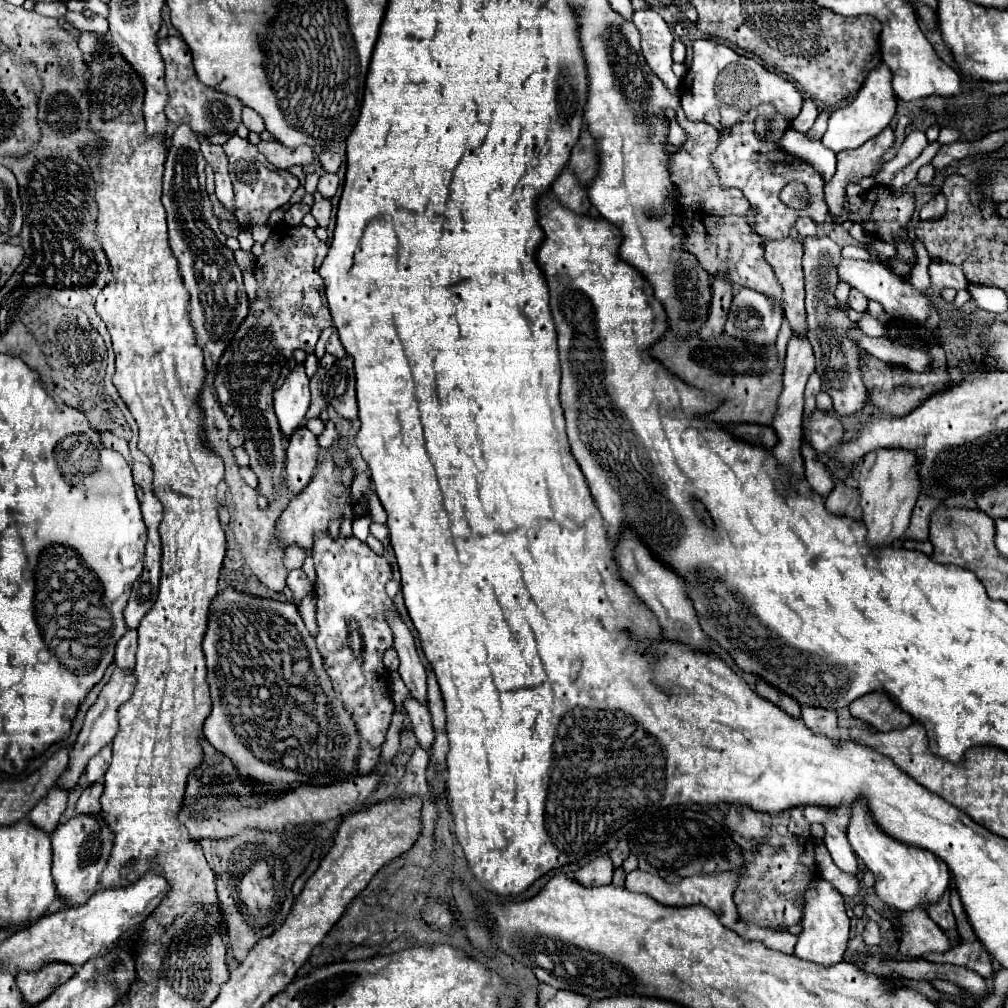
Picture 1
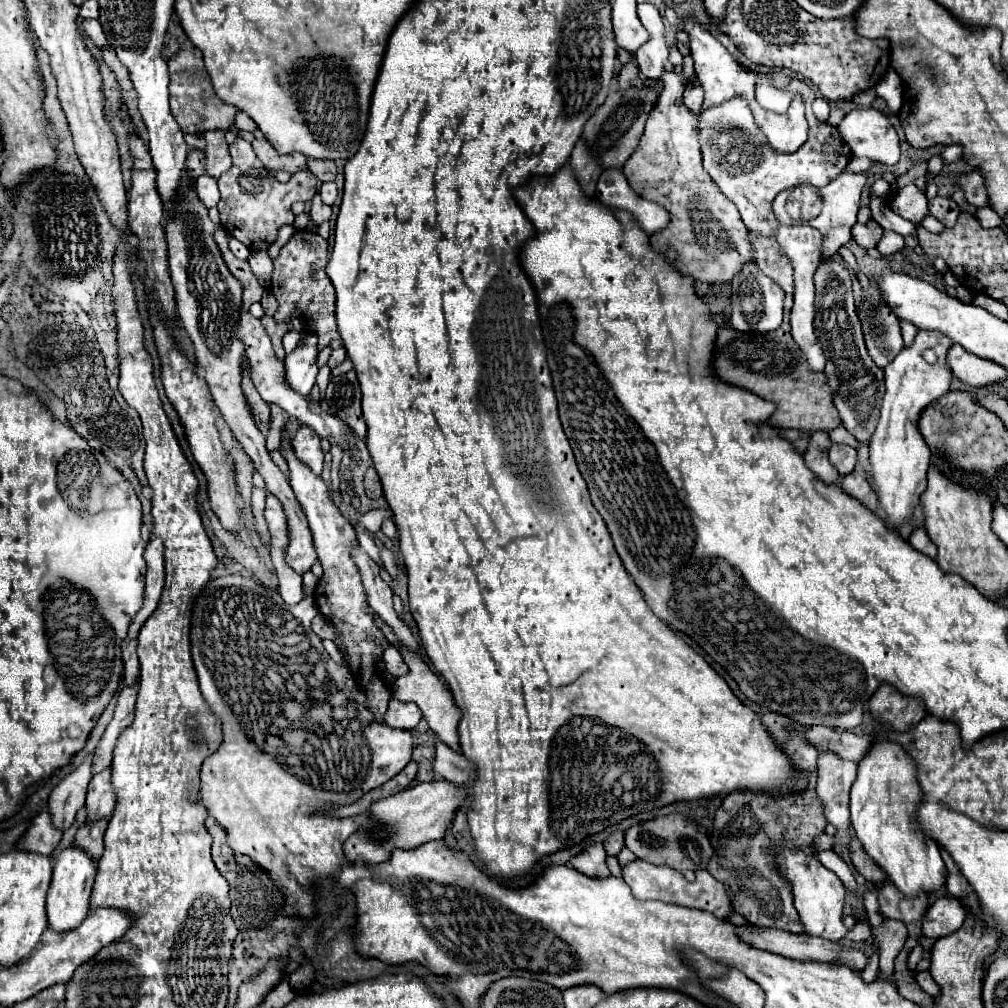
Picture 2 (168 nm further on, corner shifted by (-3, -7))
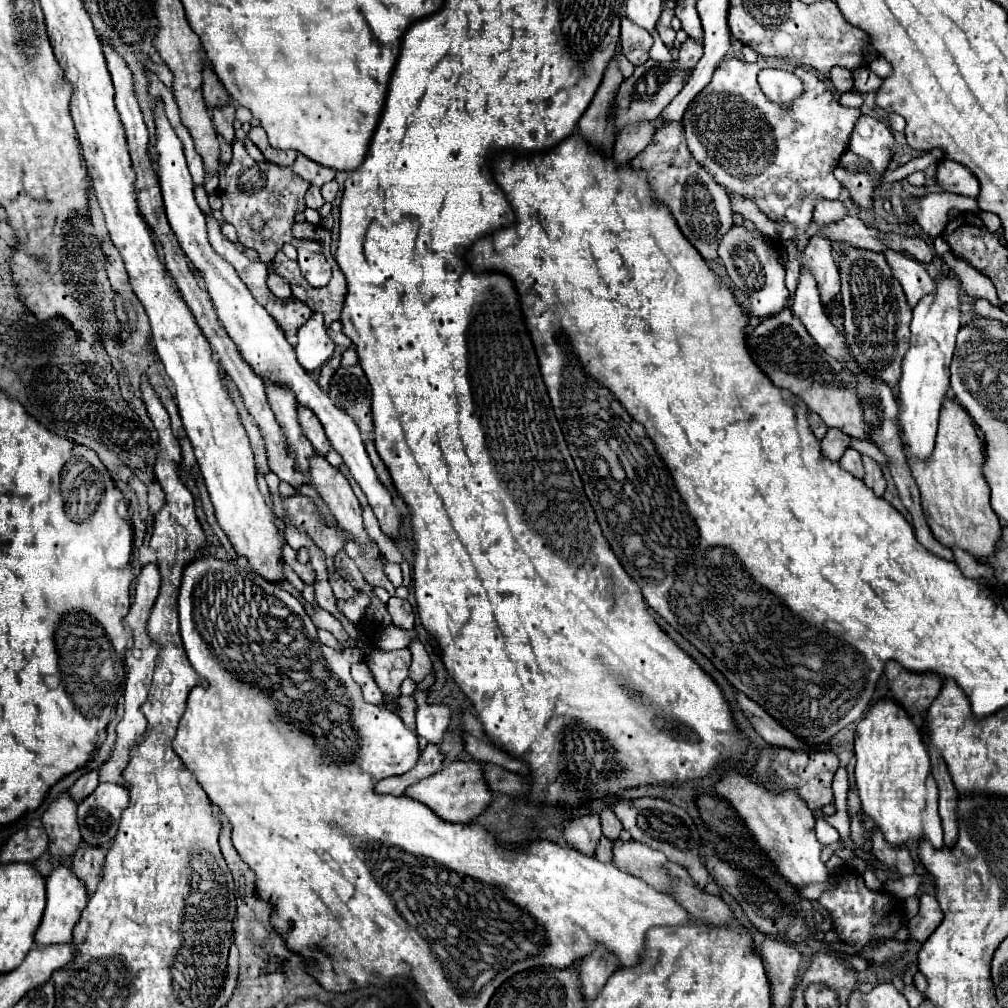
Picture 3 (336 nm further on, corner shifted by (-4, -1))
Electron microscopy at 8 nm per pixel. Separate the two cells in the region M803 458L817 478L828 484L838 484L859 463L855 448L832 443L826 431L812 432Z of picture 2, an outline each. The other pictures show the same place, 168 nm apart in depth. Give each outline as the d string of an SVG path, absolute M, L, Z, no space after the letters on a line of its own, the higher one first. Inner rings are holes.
M812 432L808 449L803 454L805 464L818 479L822 479L828 484L838 484L841 480L839 472L829 460L829 448L831 448L831 438L828 432Z
M832 443L829 448L829 460L839 472L840 478L852 473L858 464L858 455L855 448L850 445Z

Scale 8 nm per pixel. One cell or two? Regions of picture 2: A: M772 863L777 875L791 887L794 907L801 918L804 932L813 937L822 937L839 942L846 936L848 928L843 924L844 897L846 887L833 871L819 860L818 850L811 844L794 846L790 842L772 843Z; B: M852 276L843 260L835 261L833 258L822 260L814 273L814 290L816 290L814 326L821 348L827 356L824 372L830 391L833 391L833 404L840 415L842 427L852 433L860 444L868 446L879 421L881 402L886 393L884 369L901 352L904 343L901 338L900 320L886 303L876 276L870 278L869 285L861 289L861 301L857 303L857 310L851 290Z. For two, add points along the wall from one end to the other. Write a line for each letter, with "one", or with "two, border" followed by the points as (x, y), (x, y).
A: one
B: two, border (856, 310), (866, 353), (883, 370)

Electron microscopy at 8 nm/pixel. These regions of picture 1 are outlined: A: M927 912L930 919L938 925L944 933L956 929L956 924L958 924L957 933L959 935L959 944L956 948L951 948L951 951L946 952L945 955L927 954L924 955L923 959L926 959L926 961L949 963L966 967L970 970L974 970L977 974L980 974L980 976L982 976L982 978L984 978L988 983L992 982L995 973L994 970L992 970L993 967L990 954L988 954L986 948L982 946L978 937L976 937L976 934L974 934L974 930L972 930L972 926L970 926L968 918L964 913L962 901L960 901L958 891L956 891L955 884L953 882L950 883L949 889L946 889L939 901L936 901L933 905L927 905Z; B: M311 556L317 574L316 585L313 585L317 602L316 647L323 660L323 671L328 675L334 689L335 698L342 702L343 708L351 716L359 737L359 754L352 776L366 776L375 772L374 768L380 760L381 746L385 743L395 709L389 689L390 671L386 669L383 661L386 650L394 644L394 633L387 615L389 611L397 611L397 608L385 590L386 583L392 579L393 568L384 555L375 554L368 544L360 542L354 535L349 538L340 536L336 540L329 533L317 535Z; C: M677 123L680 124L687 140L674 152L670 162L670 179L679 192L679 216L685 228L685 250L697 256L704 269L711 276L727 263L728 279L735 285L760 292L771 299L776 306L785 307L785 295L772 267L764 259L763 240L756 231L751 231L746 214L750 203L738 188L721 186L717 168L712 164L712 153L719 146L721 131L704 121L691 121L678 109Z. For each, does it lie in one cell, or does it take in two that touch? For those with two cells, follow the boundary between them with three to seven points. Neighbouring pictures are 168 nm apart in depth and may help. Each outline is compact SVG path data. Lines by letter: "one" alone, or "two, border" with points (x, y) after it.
A: two, border (949, 889), (950, 909), (956, 923)
B: one
C: one

